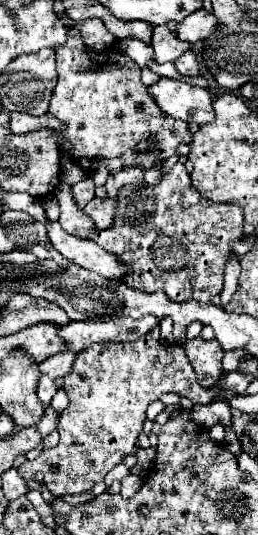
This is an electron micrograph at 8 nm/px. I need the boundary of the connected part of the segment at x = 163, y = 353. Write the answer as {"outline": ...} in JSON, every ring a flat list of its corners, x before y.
{"outline":[[150,333,134,343,90,347,90,351,76,357,72,371,64,375,62,389,70,405,60,413,60,443,18,468,25,482,32,481,40,471,44,475,42,483,56,497,90,491,98,481,104,481,108,471,122,463,124,457,134,455,140,449,138,435,142,433,146,407,162,393,182,391,182,397,188,397,192,403,210,403,210,399,220,395,220,389,200,387,182,345,154,341]]}

